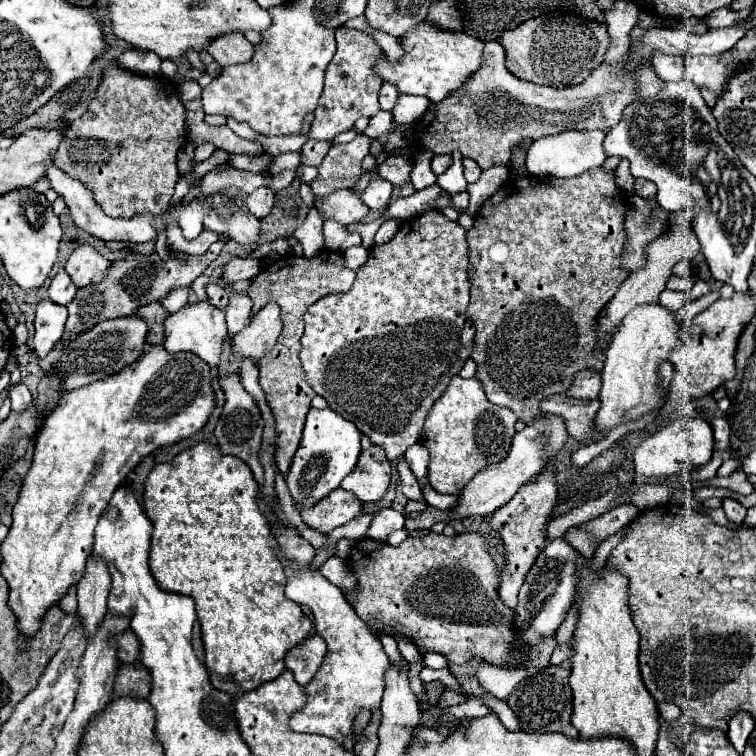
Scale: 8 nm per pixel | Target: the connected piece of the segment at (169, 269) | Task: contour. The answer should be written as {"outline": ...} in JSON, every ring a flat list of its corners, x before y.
{"outline":[[214,242,206,254,190,256,188,262,180,262,174,256,168,262,164,262,164,260,160,260,158,254,150,254,150,256,142,256,142,254,134,254,134,252,128,254,124,260,118,260,116,264,110,266,108,278,104,278,104,282,78,290,76,298,66,306,68,320,66,320,66,330,60,340,66,344,66,342,74,340,80,332,88,332,90,328,94,328,98,322,104,322,110,318,120,318,120,316,130,316,140,306,144,306,148,302,158,302,170,290,180,288,180,286,190,286,210,266,210,262,222,252,224,246,226,246,224,242]]}

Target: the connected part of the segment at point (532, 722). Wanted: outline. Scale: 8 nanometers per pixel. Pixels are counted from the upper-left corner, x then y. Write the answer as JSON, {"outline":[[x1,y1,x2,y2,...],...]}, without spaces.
{"outline":[[546,666,540,668,538,672,534,672,532,676,524,678,518,688,508,696,508,706,514,710,520,728,524,732,570,732,576,730,570,722,570,714,572,714,572,690,568,686,568,676,570,670,562,668,562,666]]}

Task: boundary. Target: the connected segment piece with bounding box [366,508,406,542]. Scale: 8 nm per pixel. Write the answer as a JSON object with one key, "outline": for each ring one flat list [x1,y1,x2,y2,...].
{"outline":[[382,508,382,510,378,510,376,518,372,520,370,530,368,530,366,536,384,542,390,532,404,528,404,522,406,522,406,520,404,520,404,516,402,516,400,512,392,510,392,508]]}

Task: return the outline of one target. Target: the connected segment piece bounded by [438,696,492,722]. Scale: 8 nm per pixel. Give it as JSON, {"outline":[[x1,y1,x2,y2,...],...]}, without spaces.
{"outline":[[468,698,466,702,458,704,458,706,452,706,452,708,444,708,442,710,442,716,438,718,440,722,450,722,450,720,456,720,456,718,478,718,478,716,484,716,484,714,490,714,492,710,486,708,478,698]]}

